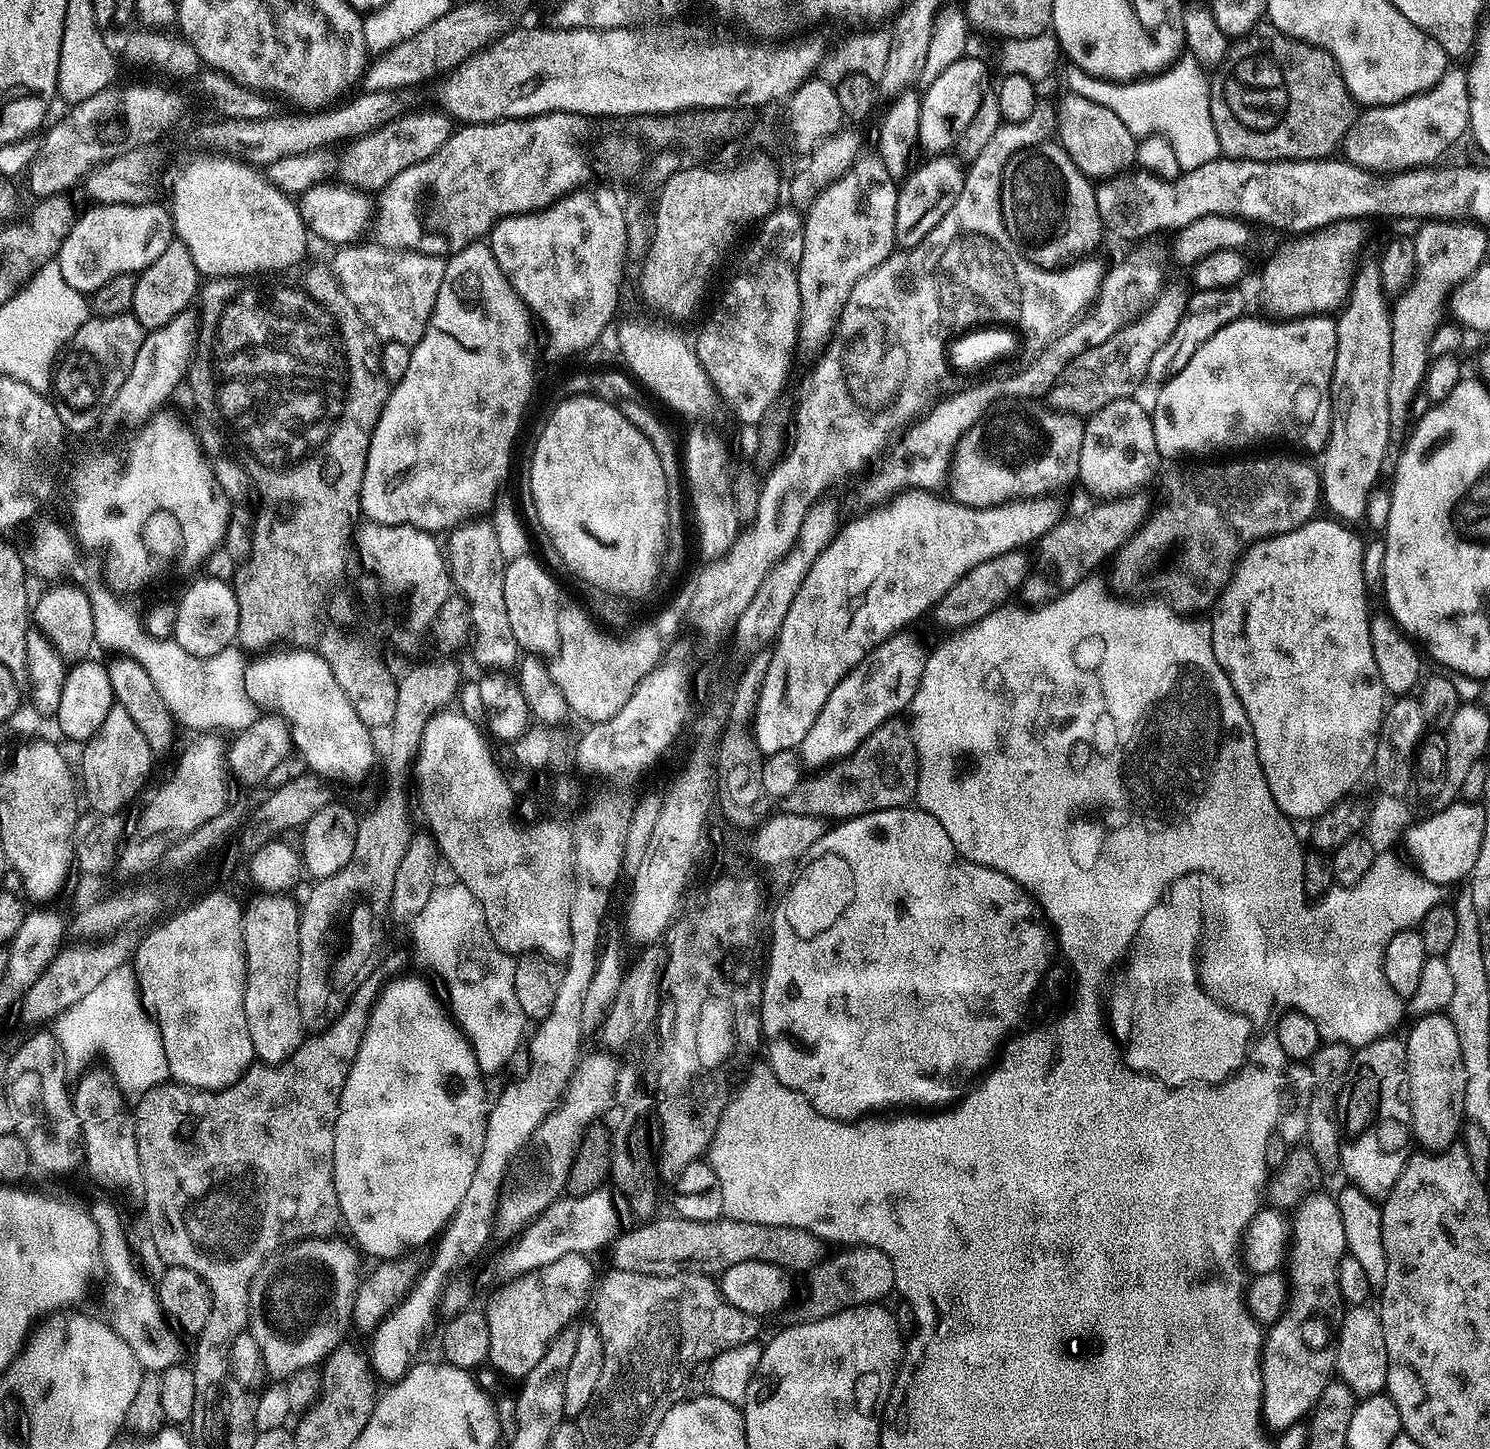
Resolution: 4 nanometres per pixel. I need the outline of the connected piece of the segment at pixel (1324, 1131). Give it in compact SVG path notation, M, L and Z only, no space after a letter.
M1339 1042L1321 1043L1317 1052L1312 1055L1310 1067L1314 1074L1314 1094L1310 1094L1310 1110L1308 1111L1307 1148L1318 1158L1318 1166L1322 1166L1325 1174L1332 1174L1340 1168L1340 1124L1336 1114L1336 1105L1340 1103L1340 1092L1348 1077L1352 1065L1353 1049Z

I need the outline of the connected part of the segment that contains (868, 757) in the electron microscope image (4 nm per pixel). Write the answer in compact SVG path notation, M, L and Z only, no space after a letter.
M892 717L850 755L811 775L812 778L805 777L784 801L785 811L839 822L878 810L907 807L916 796L919 768L911 729L902 721L901 717Z

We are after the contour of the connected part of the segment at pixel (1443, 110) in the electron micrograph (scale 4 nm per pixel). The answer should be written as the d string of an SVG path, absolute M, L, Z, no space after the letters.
M1449 66L1442 74L1442 78L1425 92L1417 96L1406 98L1397 104L1382 104L1368 106L1357 117L1356 125L1349 132L1346 142L1347 159L1359 168L1367 168L1377 174L1388 170L1411 170L1417 166L1432 166L1443 152L1448 152L1469 131L1470 122L1470 94L1468 93L1469 73L1463 68Z

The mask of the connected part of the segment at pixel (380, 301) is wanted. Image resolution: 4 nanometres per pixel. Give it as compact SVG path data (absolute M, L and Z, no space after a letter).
M357 244L339 247L330 265L333 277L338 281L346 296L350 298L360 316L372 329L382 342L402 342L412 347L425 334L429 318L432 317L433 308L437 302L438 290L445 277L445 259L441 256L426 255L414 250L405 250L385 244Z

